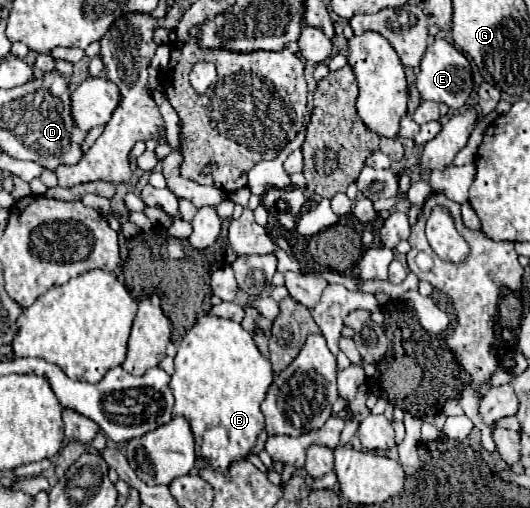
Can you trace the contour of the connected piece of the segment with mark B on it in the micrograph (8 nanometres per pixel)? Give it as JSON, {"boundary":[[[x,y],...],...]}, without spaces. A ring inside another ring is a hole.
{"boundary":[[[205,314],[185,334],[181,344],[177,346],[175,372],[169,382],[175,396],[173,414],[185,416],[189,420],[195,436],[197,452],[209,466],[225,470],[233,460],[239,460],[251,452],[259,432],[265,428],[265,418],[259,406],[265,400],[271,382],[273,382],[273,370],[269,360],[261,356],[251,334],[243,330],[241,324],[213,314]]]}

